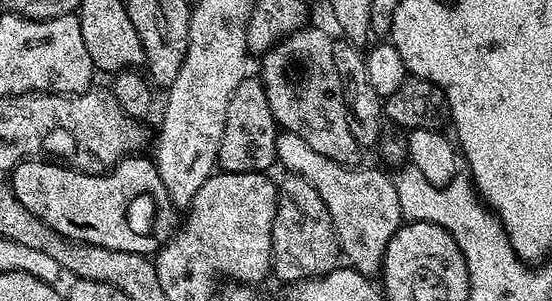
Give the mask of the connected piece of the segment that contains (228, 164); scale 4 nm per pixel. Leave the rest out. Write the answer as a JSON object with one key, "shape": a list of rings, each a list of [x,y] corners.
{"shape":[[[247,77],[236,85],[236,93],[232,93],[232,101],[228,101],[228,117],[224,121],[217,166],[232,173],[269,172],[269,167],[278,163],[276,141],[279,134],[280,128],[274,120],[272,105],[268,105],[268,93],[261,78]]]}

